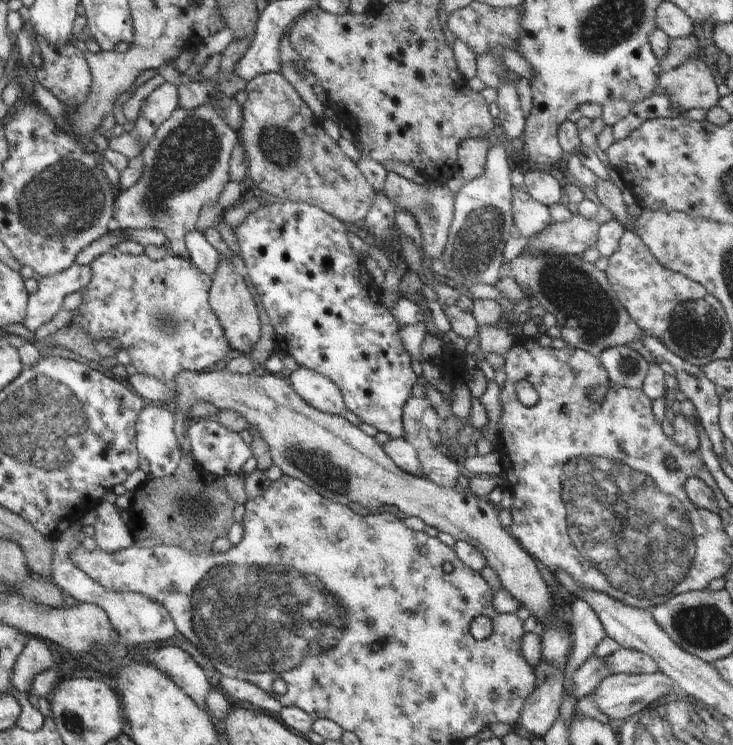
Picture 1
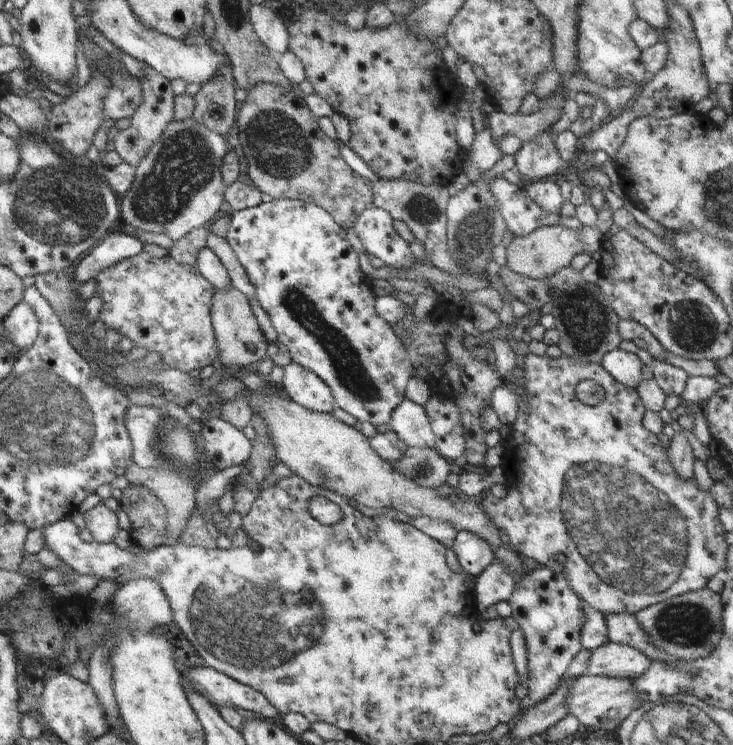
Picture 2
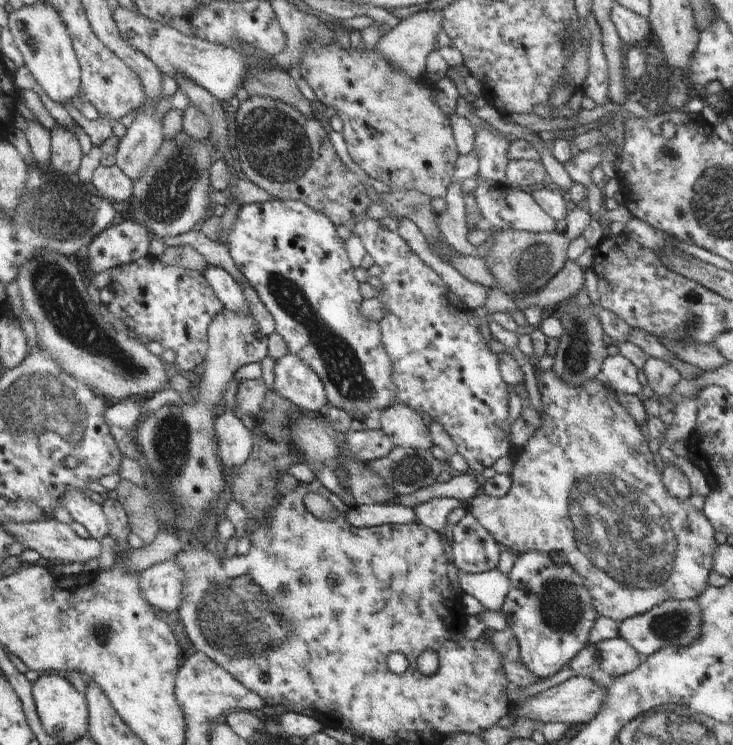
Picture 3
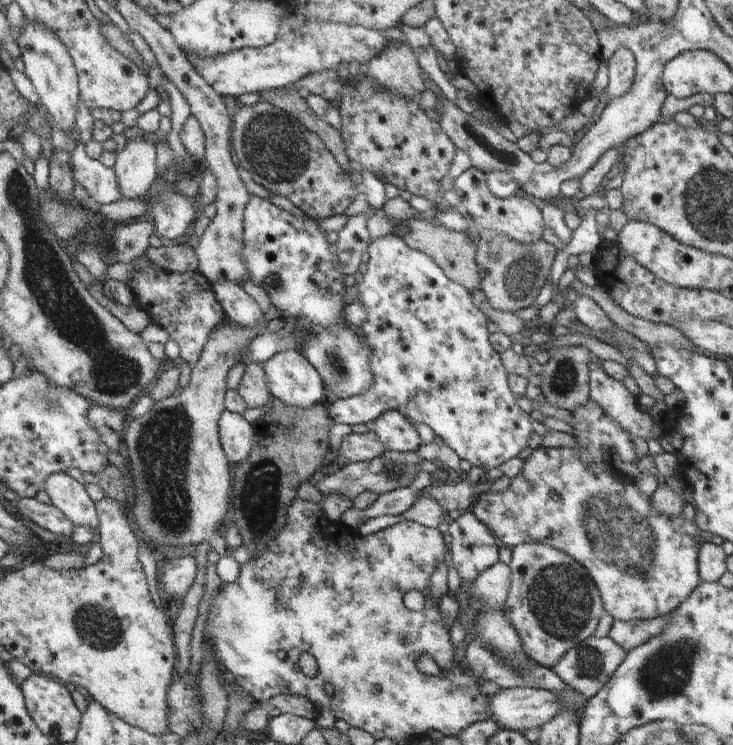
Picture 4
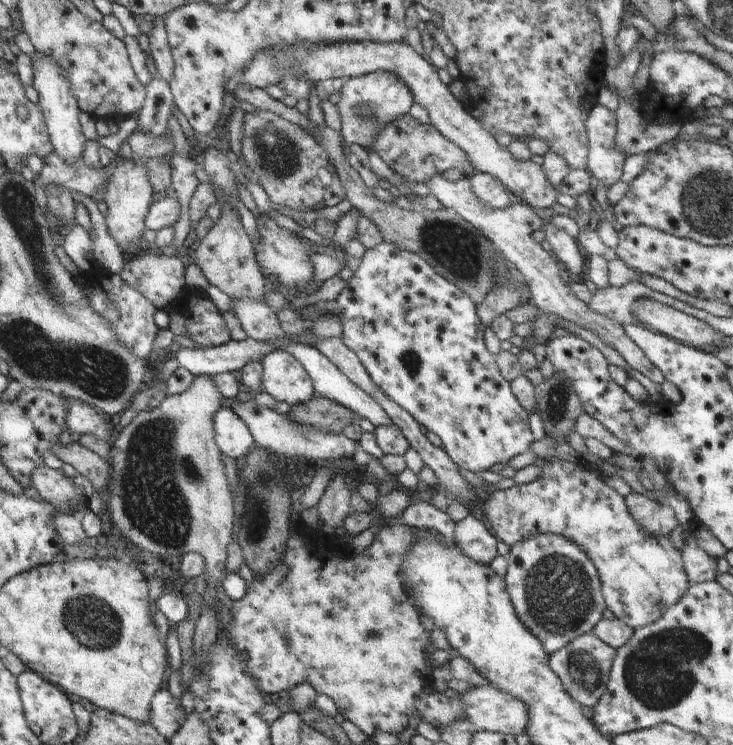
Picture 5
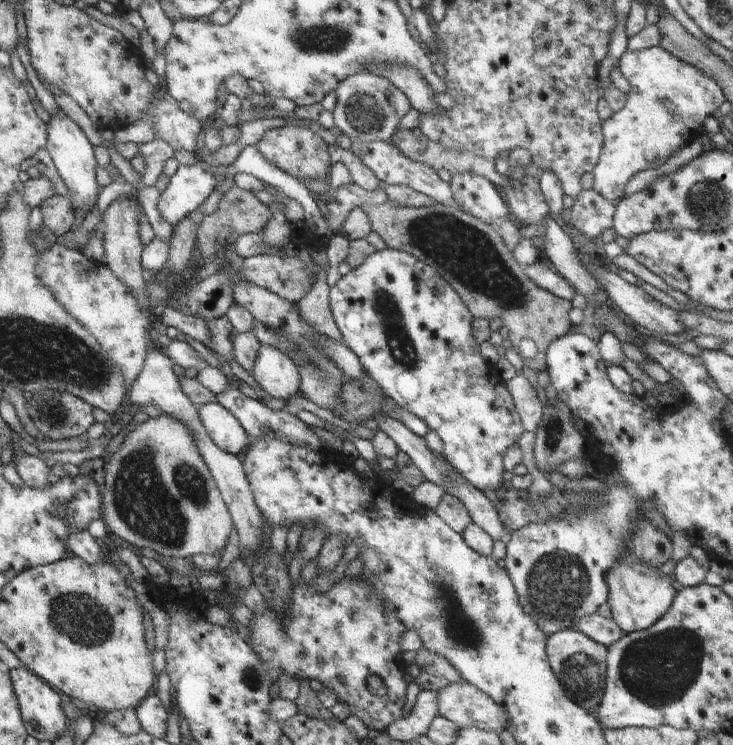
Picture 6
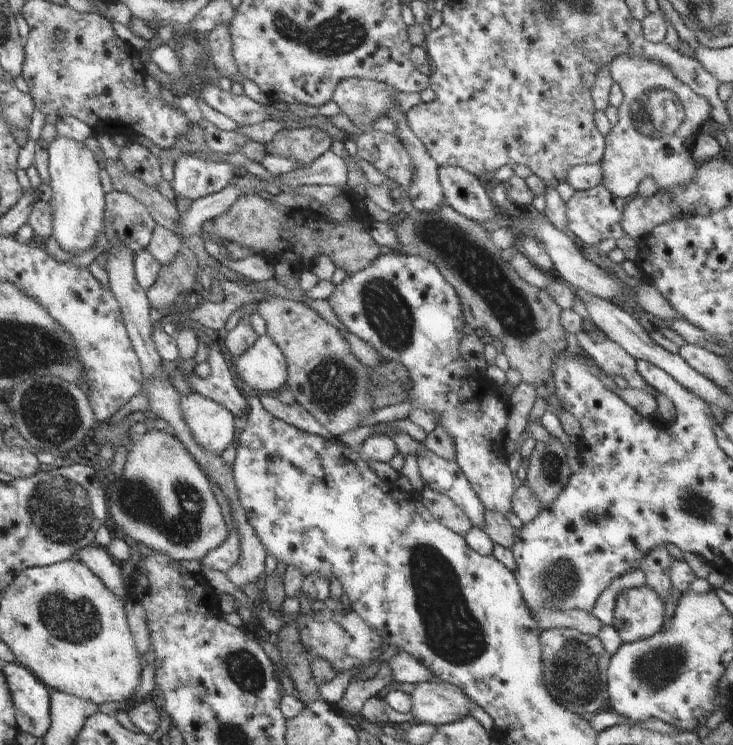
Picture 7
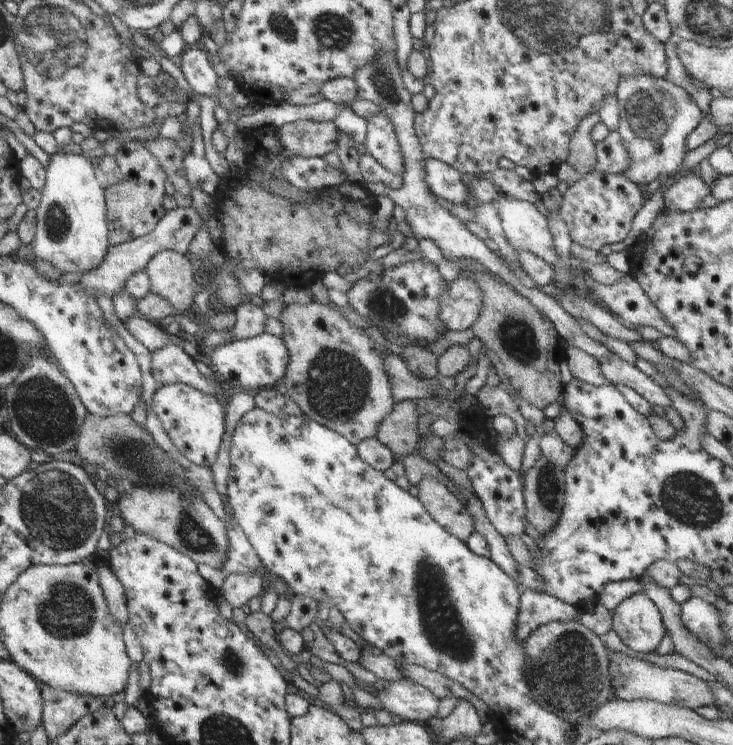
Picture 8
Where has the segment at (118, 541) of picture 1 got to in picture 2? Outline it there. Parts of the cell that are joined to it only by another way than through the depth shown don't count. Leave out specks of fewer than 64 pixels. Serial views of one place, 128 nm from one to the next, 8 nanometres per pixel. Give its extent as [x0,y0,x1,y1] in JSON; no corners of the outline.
[82,497,121,544]

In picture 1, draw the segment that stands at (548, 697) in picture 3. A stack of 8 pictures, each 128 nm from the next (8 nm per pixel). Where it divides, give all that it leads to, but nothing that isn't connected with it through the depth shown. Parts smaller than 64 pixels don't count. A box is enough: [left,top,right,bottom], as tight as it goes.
[592,672,681,721]

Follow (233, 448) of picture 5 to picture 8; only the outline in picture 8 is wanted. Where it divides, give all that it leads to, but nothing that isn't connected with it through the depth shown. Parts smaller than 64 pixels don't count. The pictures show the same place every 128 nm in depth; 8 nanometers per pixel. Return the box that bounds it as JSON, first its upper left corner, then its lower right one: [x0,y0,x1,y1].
[150,383,226,467]

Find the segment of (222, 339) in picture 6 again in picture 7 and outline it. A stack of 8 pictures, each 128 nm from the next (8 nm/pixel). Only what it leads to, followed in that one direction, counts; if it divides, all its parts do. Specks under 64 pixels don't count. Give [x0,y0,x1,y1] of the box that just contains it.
[258,393,332,439]

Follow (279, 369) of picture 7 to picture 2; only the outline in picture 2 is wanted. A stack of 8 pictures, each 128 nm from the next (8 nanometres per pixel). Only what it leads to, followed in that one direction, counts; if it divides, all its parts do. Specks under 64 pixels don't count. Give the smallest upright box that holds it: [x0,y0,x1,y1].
[281,361,336,413]

